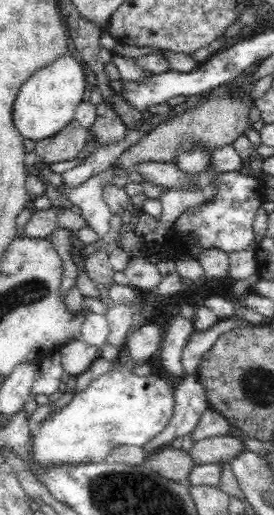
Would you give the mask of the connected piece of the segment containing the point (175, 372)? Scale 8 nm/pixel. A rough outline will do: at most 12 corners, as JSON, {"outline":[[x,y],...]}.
{"outline":[[176,316],[162,338],[158,366],[170,378],[186,378],[182,352],[194,334],[194,322]]}

